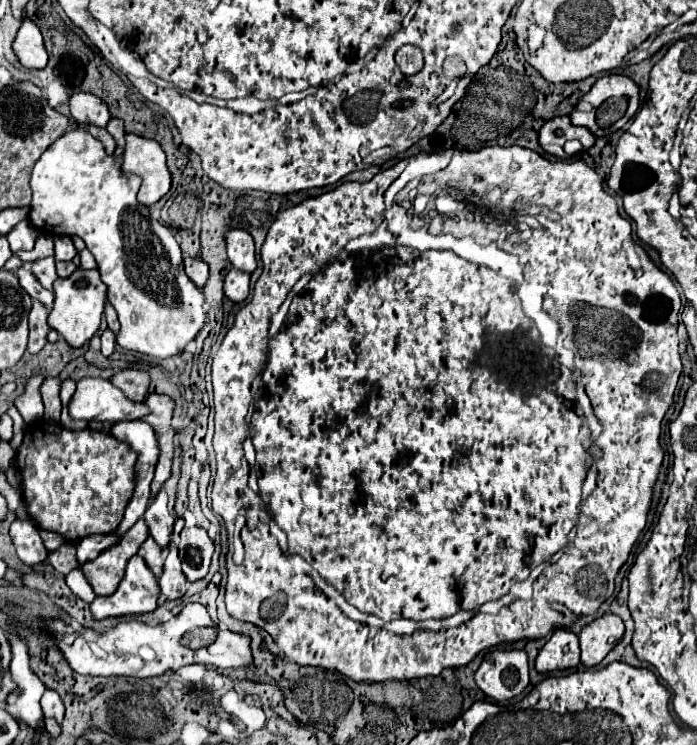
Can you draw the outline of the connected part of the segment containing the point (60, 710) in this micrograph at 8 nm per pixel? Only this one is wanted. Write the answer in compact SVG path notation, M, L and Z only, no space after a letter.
M46 690L44 692L42 710L44 710L46 718L54 716L58 722L62 722L62 718L64 718L64 702L62 702L62 698L60 698L60 694L56 690Z

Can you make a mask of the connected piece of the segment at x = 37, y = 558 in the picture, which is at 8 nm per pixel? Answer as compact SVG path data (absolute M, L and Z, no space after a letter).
M16 519L10 526L9 534L16 553L24 564L34 566L46 560L48 551L32 524Z

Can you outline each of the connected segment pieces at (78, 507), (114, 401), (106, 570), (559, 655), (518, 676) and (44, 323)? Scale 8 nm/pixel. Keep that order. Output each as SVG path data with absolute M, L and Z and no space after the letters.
M34 422L26 428L26 440L22 442L16 464L22 474L22 496L26 498L28 512L40 522L42 528L62 534L68 542L78 542L88 534L110 534L122 520L122 512L134 490L134 462L136 456L110 434L82 430L70 432L60 424Z
M82 378L68 404L72 420L120 422L146 416L148 408L142 402L128 400L116 386L102 378Z
M138 520L138 524L134 524L134 528L130 528L130 532L126 532L126 536L122 536L122 540L118 544L100 552L100 556L96 560L80 566L86 574L86 580L92 584L92 588L98 596L110 596L110 592L114 592L114 588L118 588L118 580L122 580L126 562L138 552L140 544L148 536L150 534L148 534L146 522Z
M564 628L554 630L554 634L550 636L550 640L544 644L544 648L536 658L538 672L564 670L564 668L574 668L578 664L580 664L578 636Z
M492 650L474 674L476 686L492 700L518 696L528 686L528 654L524 650Z
M34 302L30 310L30 340L28 340L28 352L40 352L46 344L48 334L48 308L42 302Z

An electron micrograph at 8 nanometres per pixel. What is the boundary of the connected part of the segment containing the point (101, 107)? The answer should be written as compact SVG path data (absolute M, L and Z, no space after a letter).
M76 92L70 96L70 114L80 124L94 124L94 126L106 126L110 122L108 106L102 98L90 94L90 92Z

